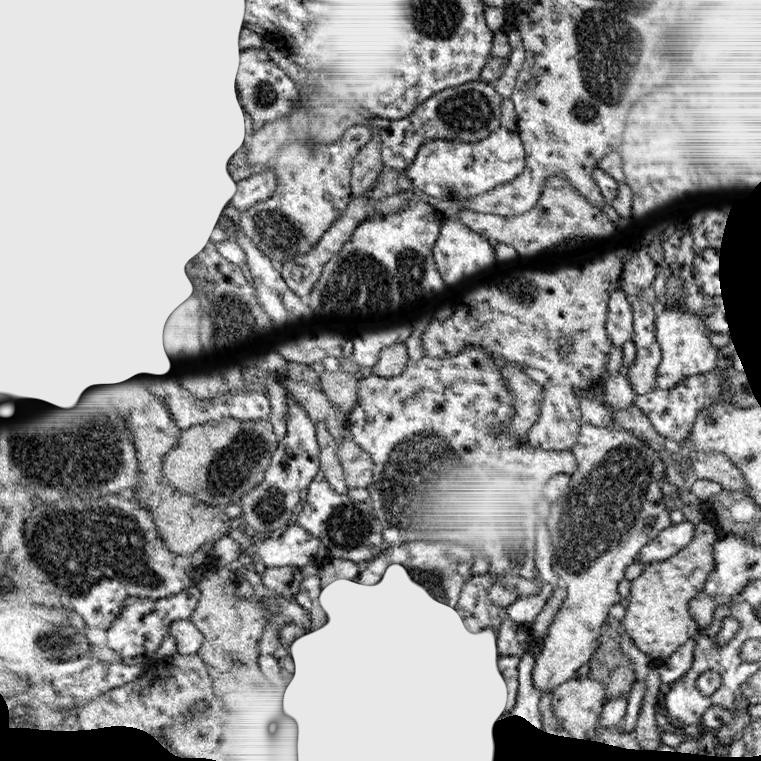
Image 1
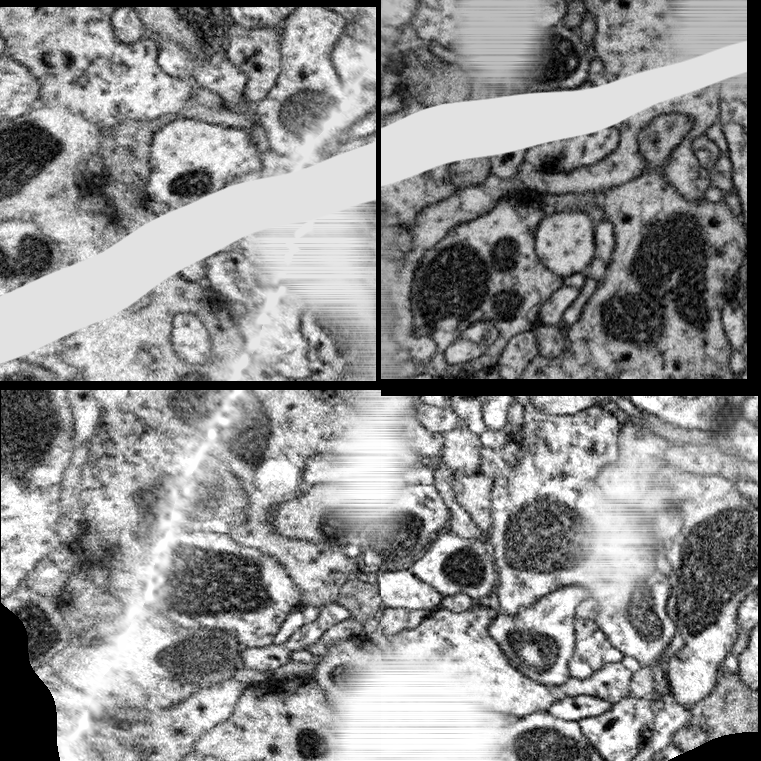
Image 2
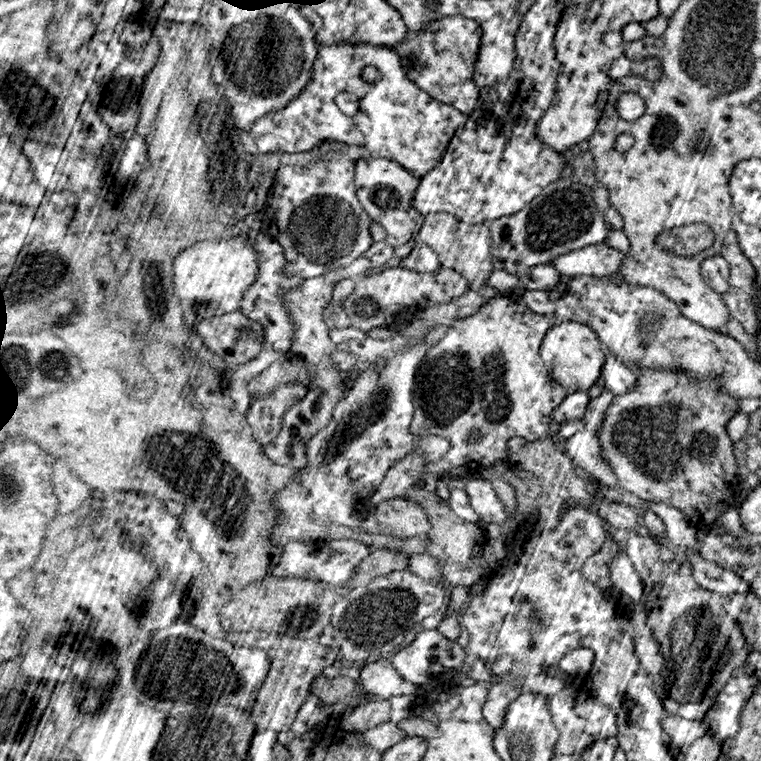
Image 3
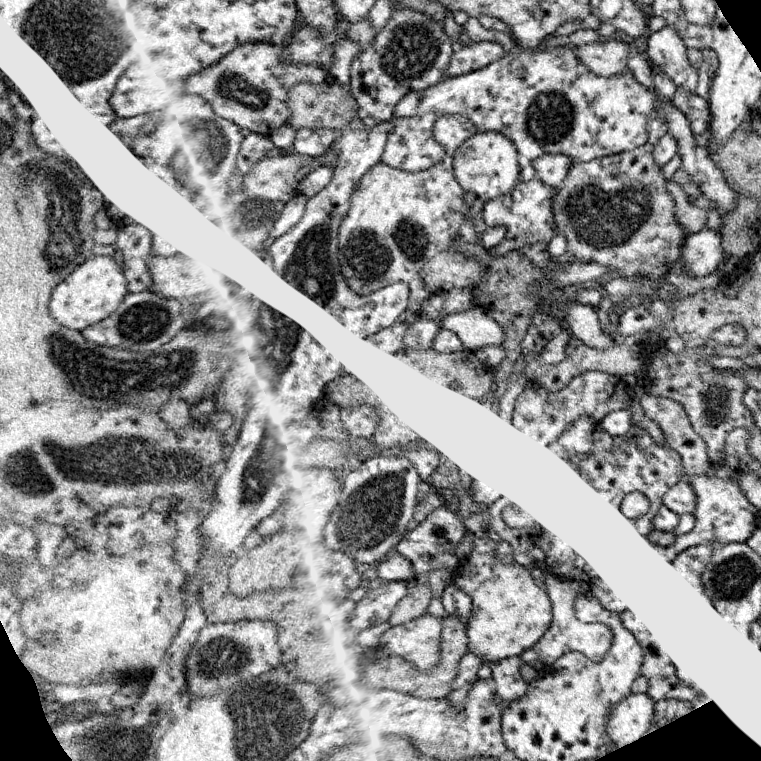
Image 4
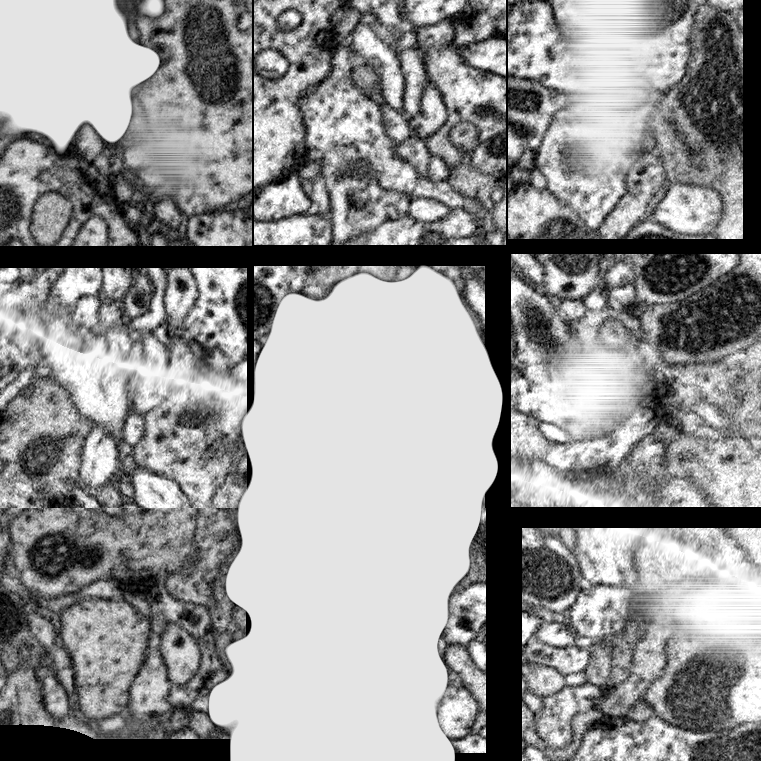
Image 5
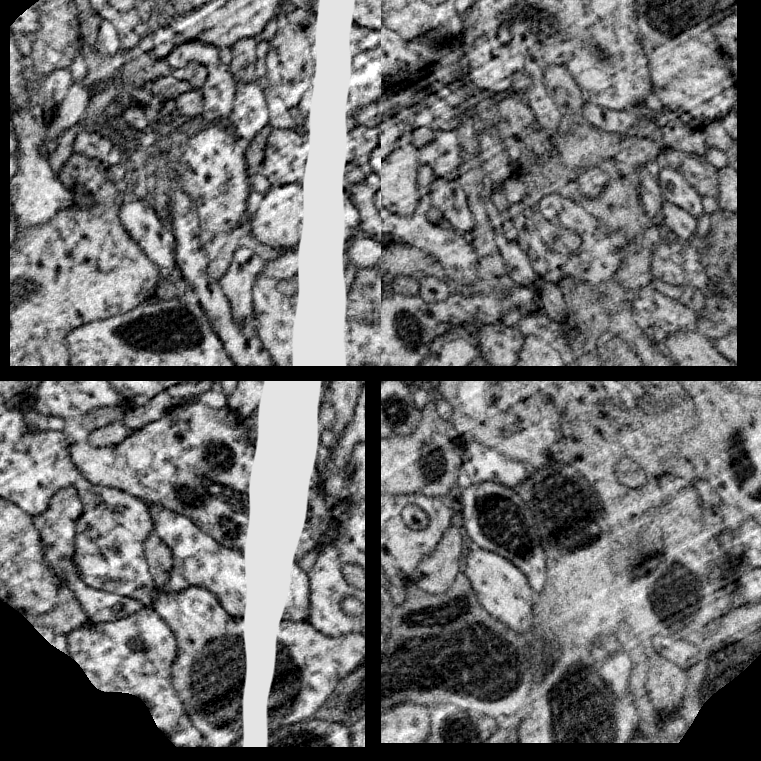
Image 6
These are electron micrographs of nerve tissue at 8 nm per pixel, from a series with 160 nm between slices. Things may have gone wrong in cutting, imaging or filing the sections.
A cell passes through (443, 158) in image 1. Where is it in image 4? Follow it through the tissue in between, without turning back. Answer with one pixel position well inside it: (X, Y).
(468, 58)

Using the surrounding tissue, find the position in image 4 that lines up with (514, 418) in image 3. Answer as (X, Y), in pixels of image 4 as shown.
(448, 243)

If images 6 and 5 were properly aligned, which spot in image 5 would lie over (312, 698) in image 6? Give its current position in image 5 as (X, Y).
(689, 22)

